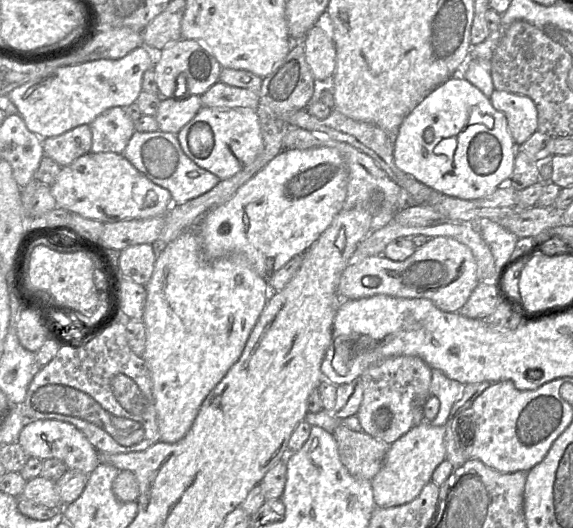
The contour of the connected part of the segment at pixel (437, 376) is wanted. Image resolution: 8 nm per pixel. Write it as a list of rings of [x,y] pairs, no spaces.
[[[432,369],[431,395],[438,398],[440,409],[437,416],[429,422],[432,426],[447,423],[452,406],[462,395],[463,385],[448,378],[438,369]]]

